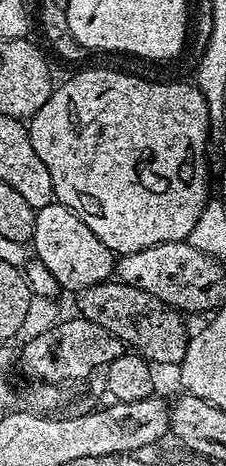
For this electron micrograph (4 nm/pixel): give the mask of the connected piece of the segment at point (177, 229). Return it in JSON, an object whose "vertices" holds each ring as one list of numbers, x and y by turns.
{"vertices":[[88,68,77,76,72,76,64,85,53,87,52,96,27,121,30,134,30,146,34,146,34,154,42,158,46,170,50,170,50,182,54,182,54,197,65,204,114,254,125,256,138,250,146,250,150,246,158,246,166,242,187,240,194,230,194,224,202,214,210,199,208,193,208,111,206,98,200,93,195,83,159,84,156,80,143,80,140,76,131,76,128,72,115,72,112,68]]}

